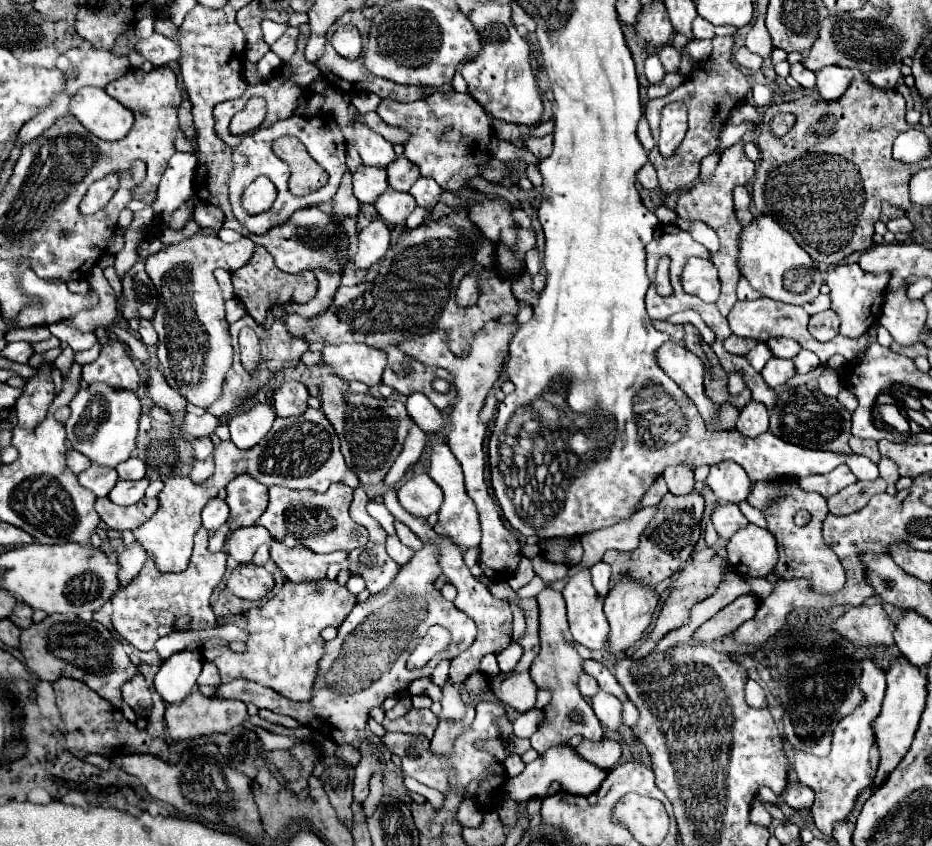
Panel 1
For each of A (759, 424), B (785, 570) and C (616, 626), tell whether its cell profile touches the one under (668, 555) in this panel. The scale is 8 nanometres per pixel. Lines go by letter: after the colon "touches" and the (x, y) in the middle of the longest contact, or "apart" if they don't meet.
A: apart
B: apart
C: touches (634, 581)

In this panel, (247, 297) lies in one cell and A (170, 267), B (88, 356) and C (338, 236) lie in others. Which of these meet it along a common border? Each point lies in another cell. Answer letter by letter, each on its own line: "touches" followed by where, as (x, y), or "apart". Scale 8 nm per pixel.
A: touches (247, 263)
B: apart
C: touches (286, 271)

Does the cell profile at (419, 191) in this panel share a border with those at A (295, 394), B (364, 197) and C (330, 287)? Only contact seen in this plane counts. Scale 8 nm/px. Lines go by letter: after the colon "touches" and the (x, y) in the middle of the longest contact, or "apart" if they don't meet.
A: apart
B: apart
C: apart

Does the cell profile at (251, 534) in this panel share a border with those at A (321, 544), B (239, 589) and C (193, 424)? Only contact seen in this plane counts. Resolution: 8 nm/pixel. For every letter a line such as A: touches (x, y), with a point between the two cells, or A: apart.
A: touches (266, 529)
B: touches (243, 563)
C: apart

